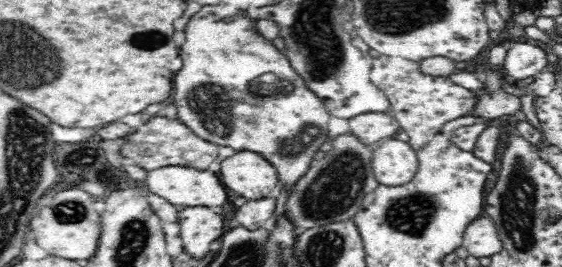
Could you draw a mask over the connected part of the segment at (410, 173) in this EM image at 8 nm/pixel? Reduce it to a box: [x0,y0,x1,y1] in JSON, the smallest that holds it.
[372,137,418,189]

